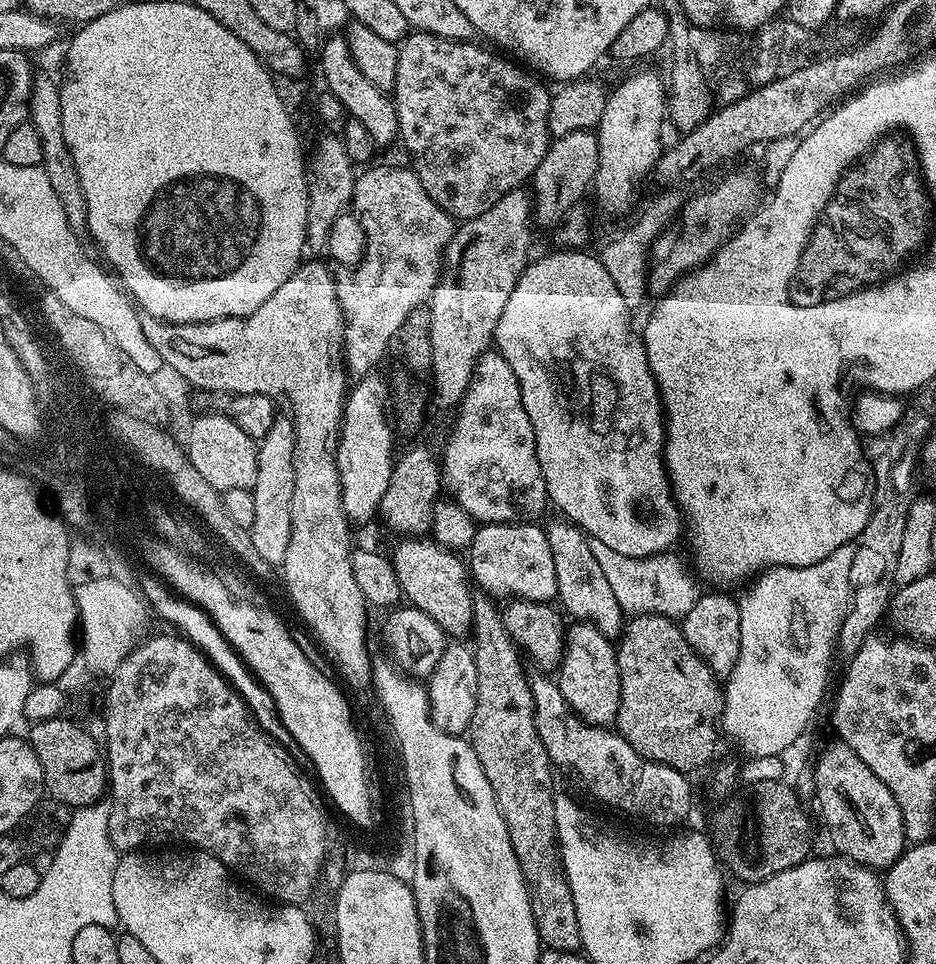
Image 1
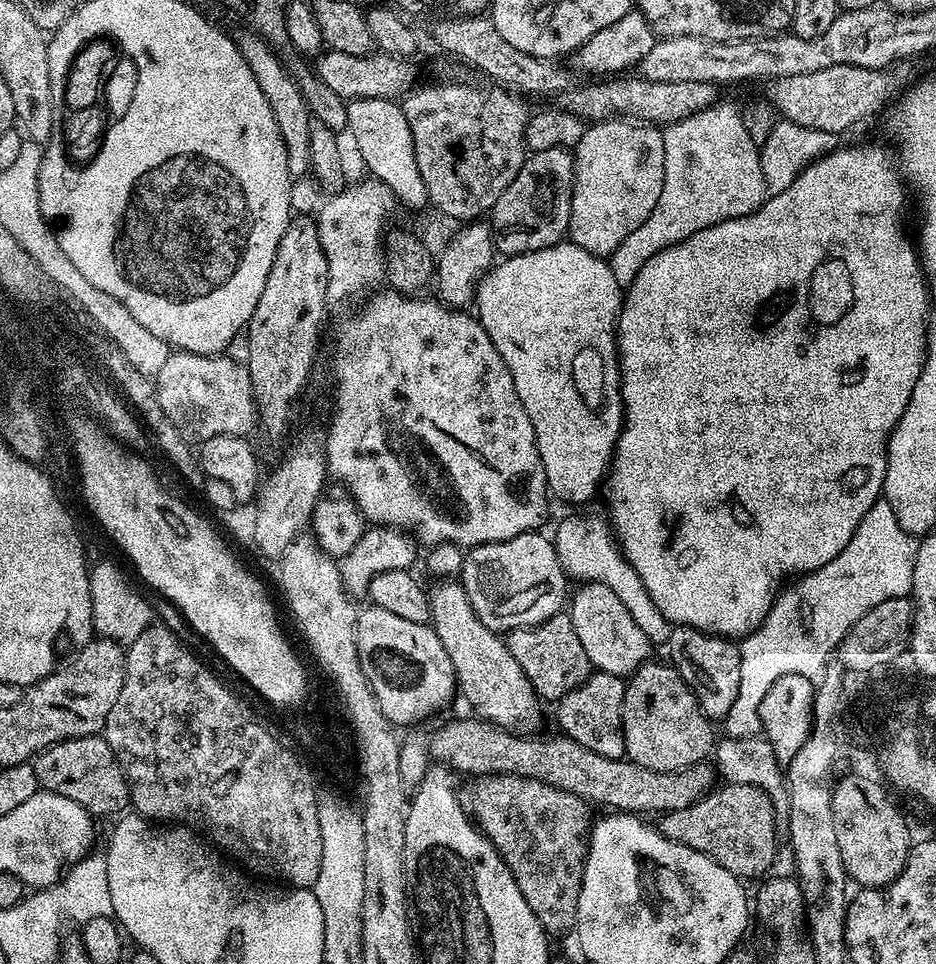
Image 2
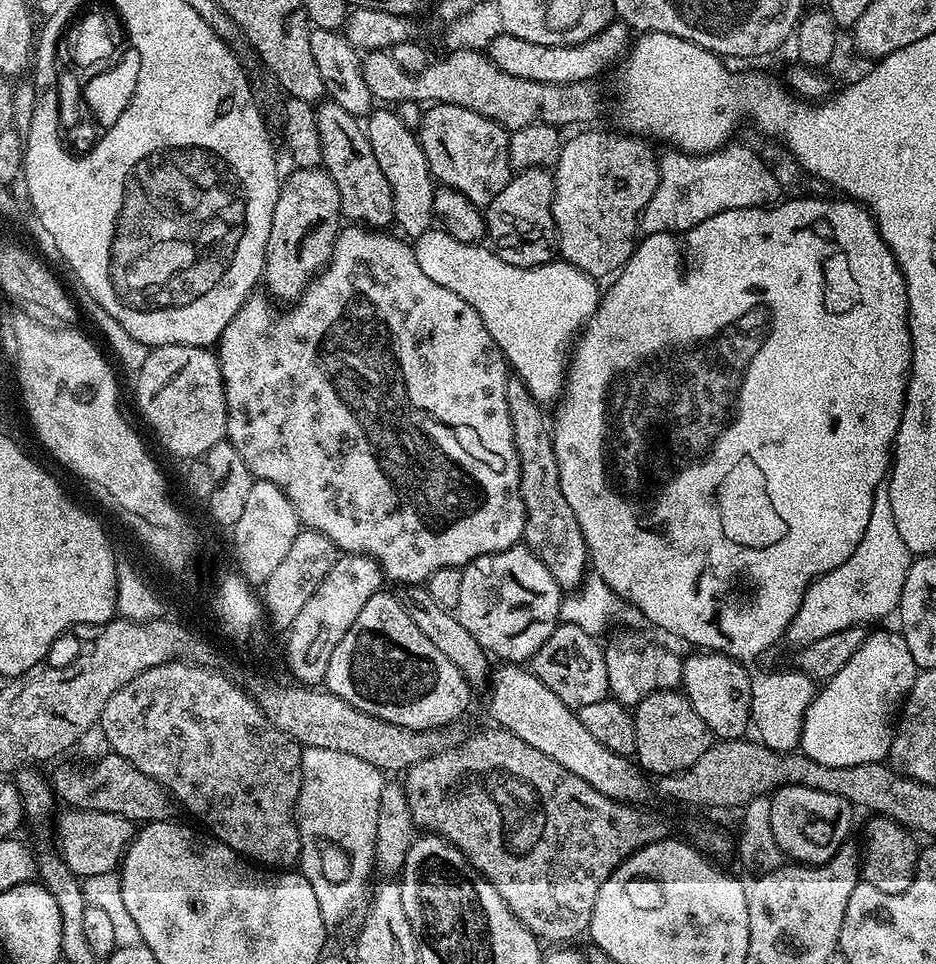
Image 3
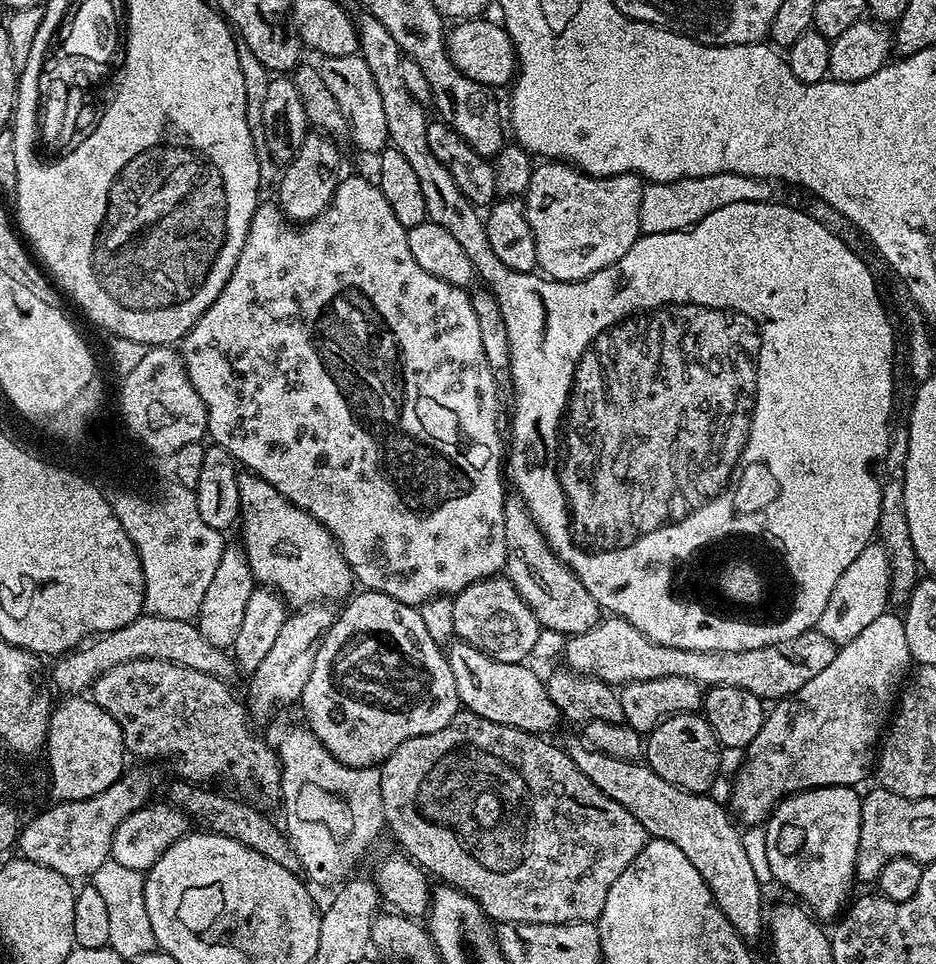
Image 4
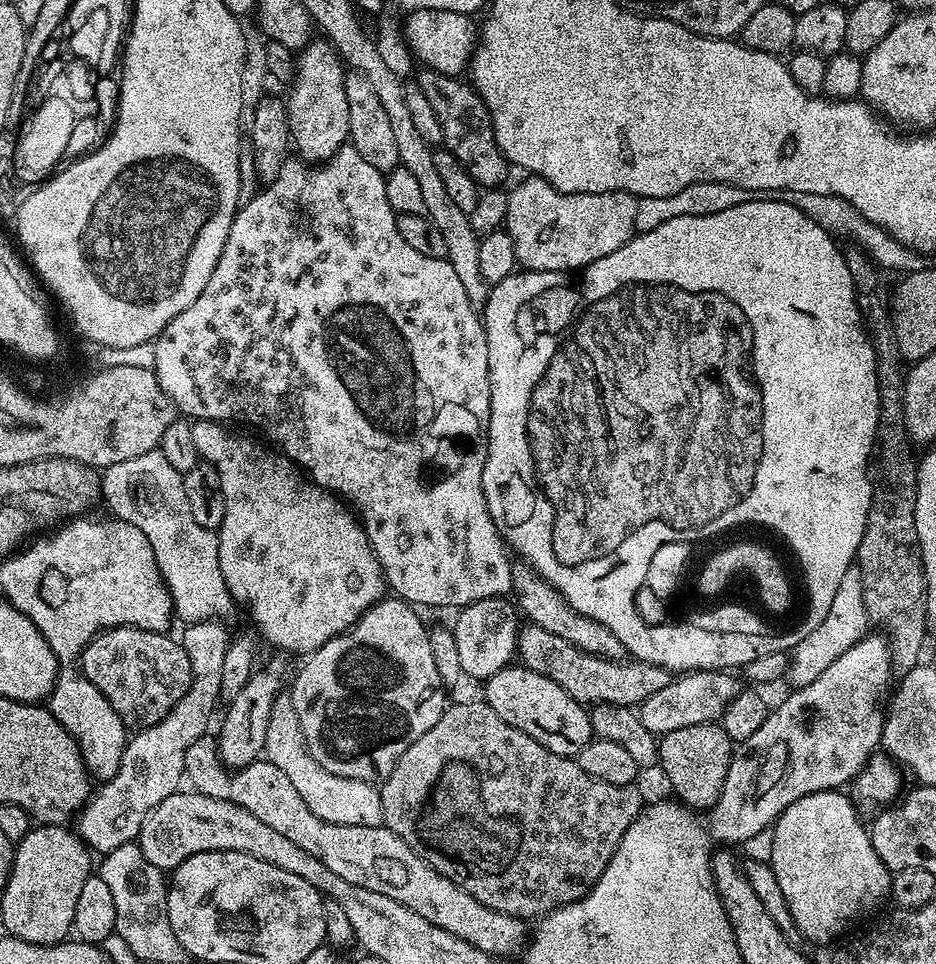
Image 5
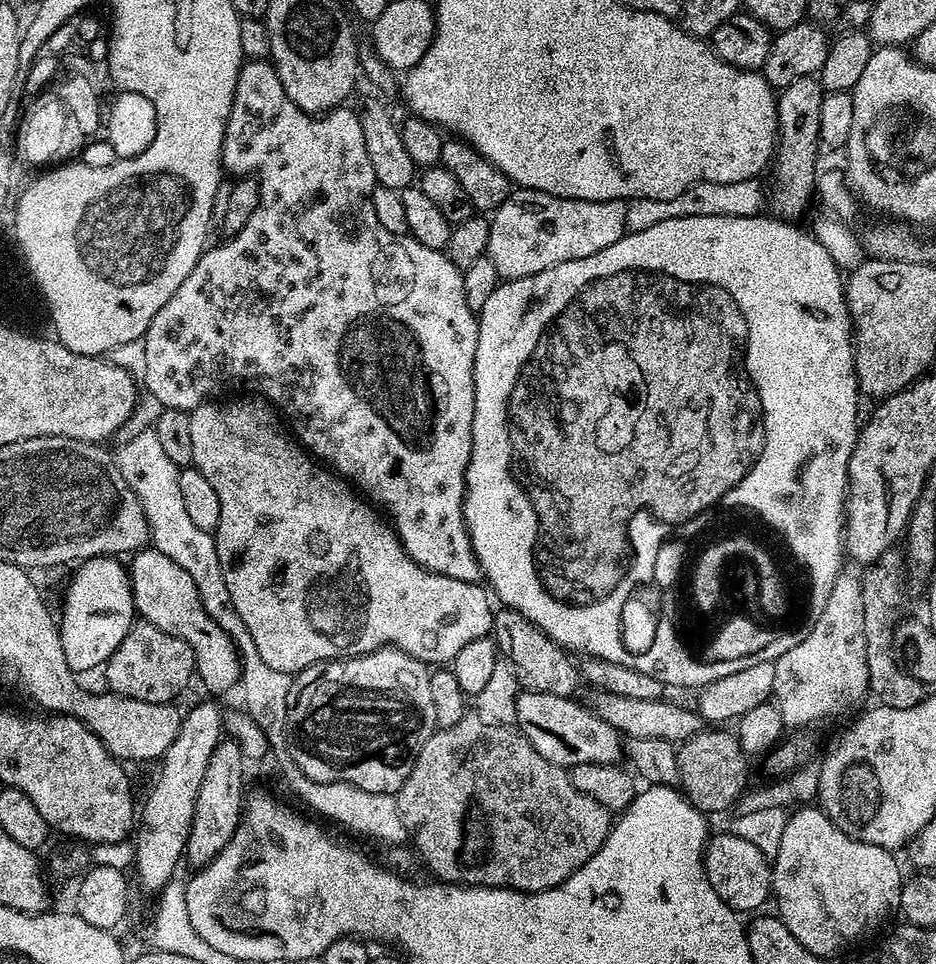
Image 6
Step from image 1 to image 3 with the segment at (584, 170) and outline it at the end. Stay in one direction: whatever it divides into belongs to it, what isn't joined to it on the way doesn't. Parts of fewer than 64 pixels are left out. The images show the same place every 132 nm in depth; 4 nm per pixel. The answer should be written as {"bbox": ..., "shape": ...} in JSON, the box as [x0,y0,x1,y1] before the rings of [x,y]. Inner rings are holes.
{"bbox":[484,168,557,268],"shape":[[[522,168],[508,179],[506,186],[484,212],[486,240],[493,252],[510,266],[533,268],[549,264],[557,255],[556,227],[552,213],[554,182],[547,168]]]}

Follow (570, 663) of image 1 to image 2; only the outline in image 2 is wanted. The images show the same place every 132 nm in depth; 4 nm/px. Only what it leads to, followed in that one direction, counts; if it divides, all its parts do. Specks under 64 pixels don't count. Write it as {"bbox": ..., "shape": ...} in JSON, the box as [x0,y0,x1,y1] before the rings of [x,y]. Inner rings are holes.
{"bbox":[555,671,625,759],"shape":[[[593,671],[581,685],[566,693],[555,705],[559,731],[578,742],[578,746],[586,746],[586,750],[602,754],[602,758],[621,759],[625,755],[622,726],[625,683],[625,677]]]}

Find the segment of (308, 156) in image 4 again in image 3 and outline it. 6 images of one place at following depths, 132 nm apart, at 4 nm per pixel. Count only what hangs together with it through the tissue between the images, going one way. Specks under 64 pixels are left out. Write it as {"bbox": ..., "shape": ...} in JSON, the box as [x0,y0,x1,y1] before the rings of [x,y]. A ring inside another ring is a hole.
{"bbox":[262,166,341,302],"shape":[[[320,166],[292,170],[280,185],[278,202],[274,202],[274,222],[270,222],[262,277],[263,287],[268,287],[267,295],[277,301],[295,302],[306,285],[328,265],[341,227],[338,188],[330,174]]]}

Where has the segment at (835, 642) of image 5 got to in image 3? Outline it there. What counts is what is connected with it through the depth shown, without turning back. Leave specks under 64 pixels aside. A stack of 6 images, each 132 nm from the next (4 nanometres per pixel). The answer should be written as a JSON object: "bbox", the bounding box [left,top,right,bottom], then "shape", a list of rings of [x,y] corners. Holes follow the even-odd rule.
{"bbox":[786,486,914,646],"shape":[[[881,486],[876,490],[874,506],[870,506],[870,522],[866,522],[862,542],[858,542],[854,554],[842,566],[812,581],[798,606],[798,614],[790,622],[786,640],[795,646],[807,646],[818,642],[818,638],[826,638],[826,634],[868,626],[871,620],[880,620],[891,612],[893,615],[900,607],[906,574],[913,559],[914,554],[902,542],[902,534],[898,534],[888,489]]]}

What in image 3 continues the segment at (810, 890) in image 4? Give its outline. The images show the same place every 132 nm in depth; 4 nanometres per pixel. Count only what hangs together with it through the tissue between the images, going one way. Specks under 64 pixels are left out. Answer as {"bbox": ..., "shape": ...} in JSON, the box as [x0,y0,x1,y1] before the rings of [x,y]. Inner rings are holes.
{"bbox":[770,784,854,864],"shape":[[[787,784],[771,793],[770,824],[783,855],[801,864],[824,864],[847,841],[854,806],[848,800],[826,791]]]}

